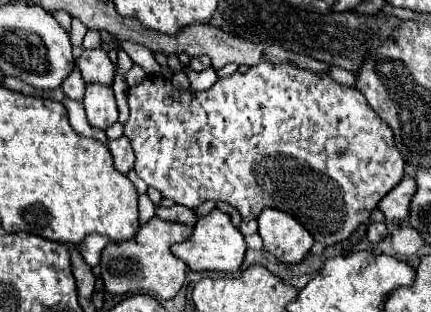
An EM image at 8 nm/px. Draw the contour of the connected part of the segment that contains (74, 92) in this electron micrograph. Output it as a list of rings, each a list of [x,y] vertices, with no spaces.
[[[75,68],[73,74],[69,74],[69,78],[63,82],[61,90],[71,98],[71,100],[83,100],[83,94],[85,94],[85,80],[81,76],[81,70]]]

